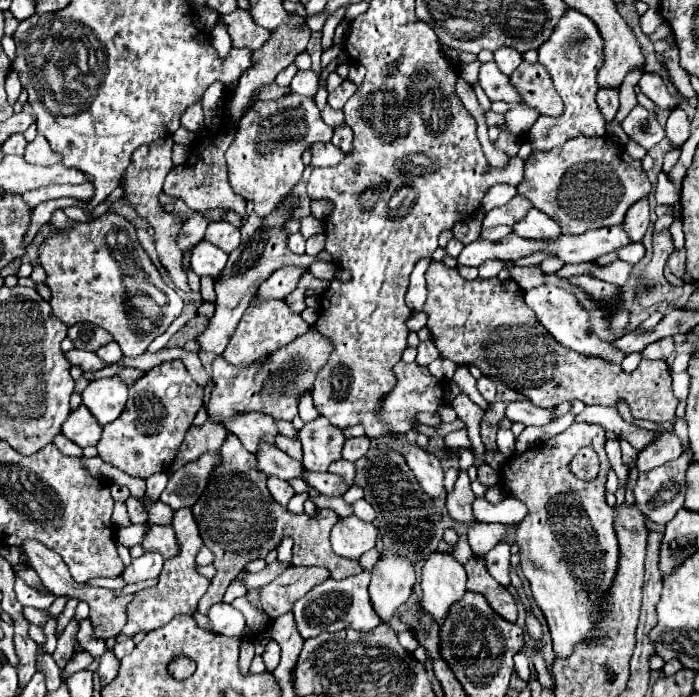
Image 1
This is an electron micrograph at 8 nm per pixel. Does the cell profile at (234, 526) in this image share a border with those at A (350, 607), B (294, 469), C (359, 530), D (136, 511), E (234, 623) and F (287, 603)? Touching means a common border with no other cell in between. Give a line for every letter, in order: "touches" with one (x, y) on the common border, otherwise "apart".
A: touches (345, 577)
B: touches (258, 467)
C: touches (331, 546)
D: apart
E: touches (212, 605)
F: touches (313, 566)

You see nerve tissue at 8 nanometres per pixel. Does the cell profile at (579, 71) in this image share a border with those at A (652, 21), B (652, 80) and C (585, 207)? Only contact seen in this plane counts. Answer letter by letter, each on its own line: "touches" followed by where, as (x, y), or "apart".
A: apart
B: apart
C: touches (569, 139)

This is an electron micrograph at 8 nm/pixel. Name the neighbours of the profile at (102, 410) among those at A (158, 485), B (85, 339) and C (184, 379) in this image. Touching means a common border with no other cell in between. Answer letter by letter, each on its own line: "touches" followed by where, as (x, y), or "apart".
A: apart
B: apart
C: touches (123, 409)

